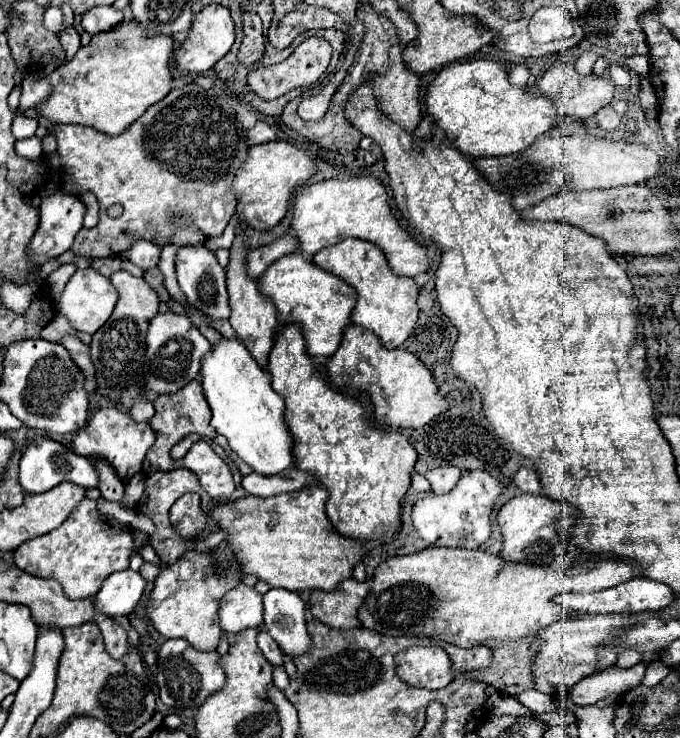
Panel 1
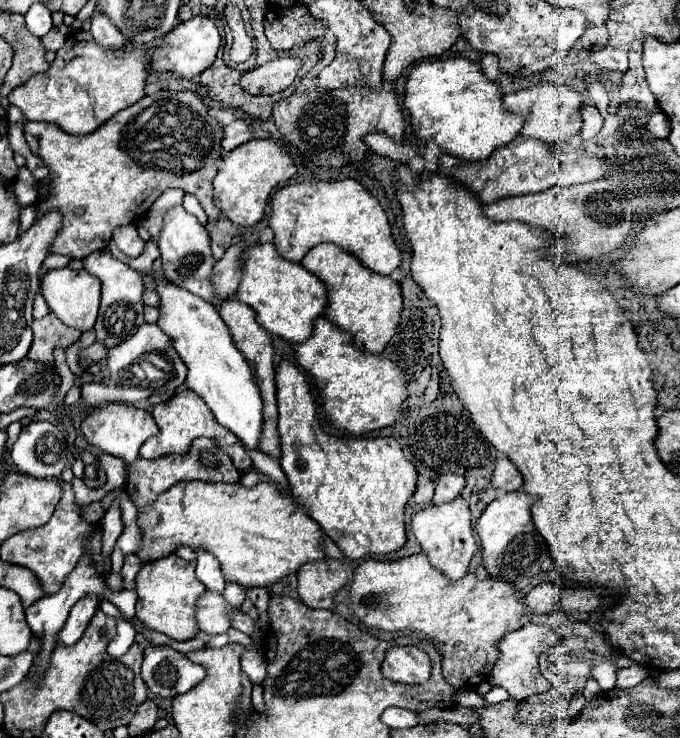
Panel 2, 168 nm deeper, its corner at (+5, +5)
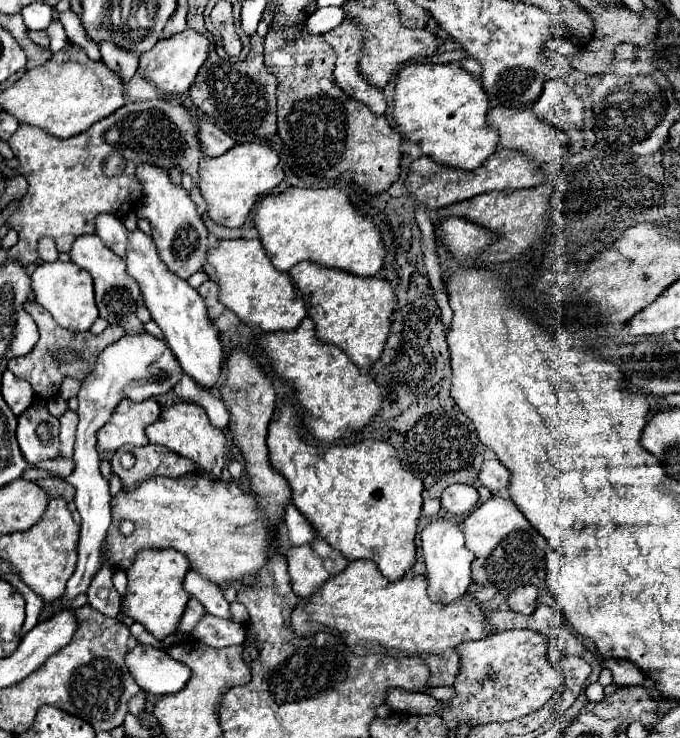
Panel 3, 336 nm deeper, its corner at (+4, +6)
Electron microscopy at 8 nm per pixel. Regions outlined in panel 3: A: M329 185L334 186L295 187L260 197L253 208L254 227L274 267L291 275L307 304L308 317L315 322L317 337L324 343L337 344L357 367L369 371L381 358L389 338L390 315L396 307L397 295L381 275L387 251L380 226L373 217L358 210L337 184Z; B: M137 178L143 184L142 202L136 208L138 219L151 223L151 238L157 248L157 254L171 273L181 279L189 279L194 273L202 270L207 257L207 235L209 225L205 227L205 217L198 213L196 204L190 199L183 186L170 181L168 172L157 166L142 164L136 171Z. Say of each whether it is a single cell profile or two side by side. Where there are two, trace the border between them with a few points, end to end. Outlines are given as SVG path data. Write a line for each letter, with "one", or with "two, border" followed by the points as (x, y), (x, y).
A: two, border (287, 271), (300, 260), (309, 259), (324, 266), (342, 268), (361, 276), (380, 275)
B: one

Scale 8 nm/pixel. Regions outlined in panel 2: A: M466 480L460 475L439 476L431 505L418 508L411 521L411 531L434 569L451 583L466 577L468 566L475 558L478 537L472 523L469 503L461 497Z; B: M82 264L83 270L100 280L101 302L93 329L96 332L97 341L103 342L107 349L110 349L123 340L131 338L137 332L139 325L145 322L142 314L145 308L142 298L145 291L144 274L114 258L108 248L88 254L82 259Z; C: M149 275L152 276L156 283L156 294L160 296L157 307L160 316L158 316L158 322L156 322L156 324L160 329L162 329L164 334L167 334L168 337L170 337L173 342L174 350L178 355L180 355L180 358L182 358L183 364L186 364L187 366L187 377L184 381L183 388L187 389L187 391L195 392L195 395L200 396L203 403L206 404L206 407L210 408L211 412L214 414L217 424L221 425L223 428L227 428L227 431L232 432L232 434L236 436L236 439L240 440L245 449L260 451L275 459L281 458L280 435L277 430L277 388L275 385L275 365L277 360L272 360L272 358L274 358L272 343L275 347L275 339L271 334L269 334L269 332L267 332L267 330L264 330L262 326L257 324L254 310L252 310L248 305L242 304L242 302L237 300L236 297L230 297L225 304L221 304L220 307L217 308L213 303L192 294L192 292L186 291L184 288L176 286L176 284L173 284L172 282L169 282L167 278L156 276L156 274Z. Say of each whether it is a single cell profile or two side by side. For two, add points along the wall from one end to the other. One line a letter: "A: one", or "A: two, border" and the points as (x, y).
A: two, border (460, 497), (458, 496), (446, 503), (432, 504)
B: one
C: two, border (218, 308), (231, 341), (245, 359), (261, 395), (259, 450)

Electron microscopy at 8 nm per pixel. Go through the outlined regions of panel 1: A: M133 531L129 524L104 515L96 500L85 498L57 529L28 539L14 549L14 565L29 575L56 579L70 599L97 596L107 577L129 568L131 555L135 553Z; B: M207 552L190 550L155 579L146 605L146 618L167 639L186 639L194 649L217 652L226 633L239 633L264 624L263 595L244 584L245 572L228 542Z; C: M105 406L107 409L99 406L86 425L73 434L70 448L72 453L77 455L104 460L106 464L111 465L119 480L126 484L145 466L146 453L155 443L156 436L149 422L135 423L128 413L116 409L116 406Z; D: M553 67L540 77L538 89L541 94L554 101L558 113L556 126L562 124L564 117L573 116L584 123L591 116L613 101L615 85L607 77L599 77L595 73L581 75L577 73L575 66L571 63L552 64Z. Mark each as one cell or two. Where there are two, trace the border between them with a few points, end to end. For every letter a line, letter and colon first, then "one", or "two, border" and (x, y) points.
A: one
B: two, border (243, 584), (237, 584), (220, 601), (218, 619), (220, 626), (226, 632)
C: one
D: one

